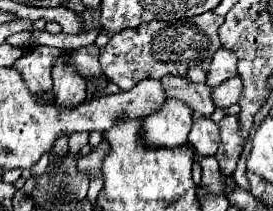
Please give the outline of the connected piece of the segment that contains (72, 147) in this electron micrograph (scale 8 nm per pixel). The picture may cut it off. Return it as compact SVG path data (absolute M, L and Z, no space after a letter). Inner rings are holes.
M85 131L73 133L73 135L69 137L69 151L77 155L77 153L81 151L81 147L87 143L87 139L89 139L89 133L85 133Z

